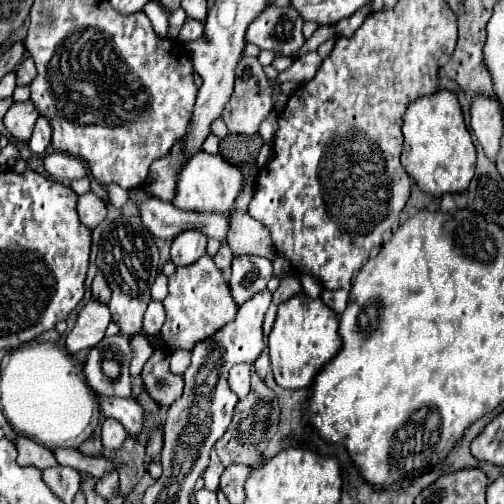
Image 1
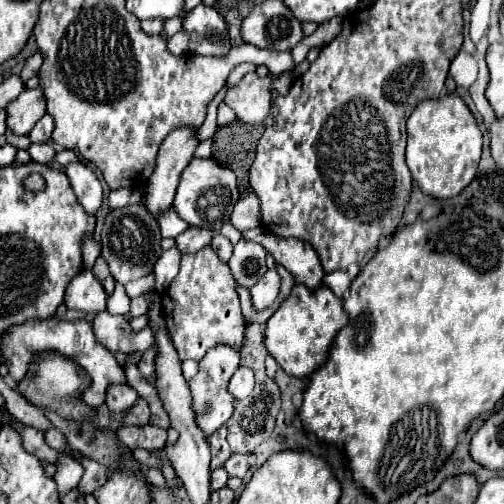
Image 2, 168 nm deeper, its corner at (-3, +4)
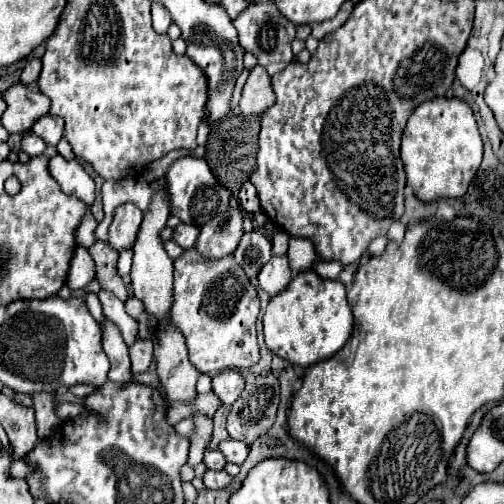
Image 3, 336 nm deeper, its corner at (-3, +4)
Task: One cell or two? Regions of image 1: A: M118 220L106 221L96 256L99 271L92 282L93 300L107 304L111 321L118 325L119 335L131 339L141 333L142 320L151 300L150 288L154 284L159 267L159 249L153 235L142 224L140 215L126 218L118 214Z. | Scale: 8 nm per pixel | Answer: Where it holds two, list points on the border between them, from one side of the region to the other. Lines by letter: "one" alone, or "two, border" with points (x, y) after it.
A: two, border (99, 271), (103, 275), (110, 291), (110, 298), (107, 304)

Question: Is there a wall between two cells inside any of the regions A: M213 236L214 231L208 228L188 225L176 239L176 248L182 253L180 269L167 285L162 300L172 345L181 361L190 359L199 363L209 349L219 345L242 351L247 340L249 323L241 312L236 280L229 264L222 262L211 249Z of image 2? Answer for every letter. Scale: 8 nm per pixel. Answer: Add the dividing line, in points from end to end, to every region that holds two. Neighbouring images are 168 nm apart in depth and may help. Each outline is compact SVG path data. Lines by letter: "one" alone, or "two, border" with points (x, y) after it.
A: two, border (209, 245), (202, 247), (198, 251), (182, 254)

